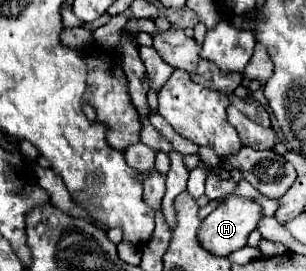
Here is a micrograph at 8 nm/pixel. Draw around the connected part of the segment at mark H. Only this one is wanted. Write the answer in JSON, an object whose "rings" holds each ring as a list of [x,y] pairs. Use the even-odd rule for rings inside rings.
{"rings":[[[232,195],[224,201],[220,201],[218,207],[204,219],[204,223],[200,227],[200,233],[198,233],[200,243],[216,255],[230,255],[232,251],[238,251],[240,247],[246,245],[248,235],[258,227],[262,217],[264,217],[262,207],[254,199]]]}

